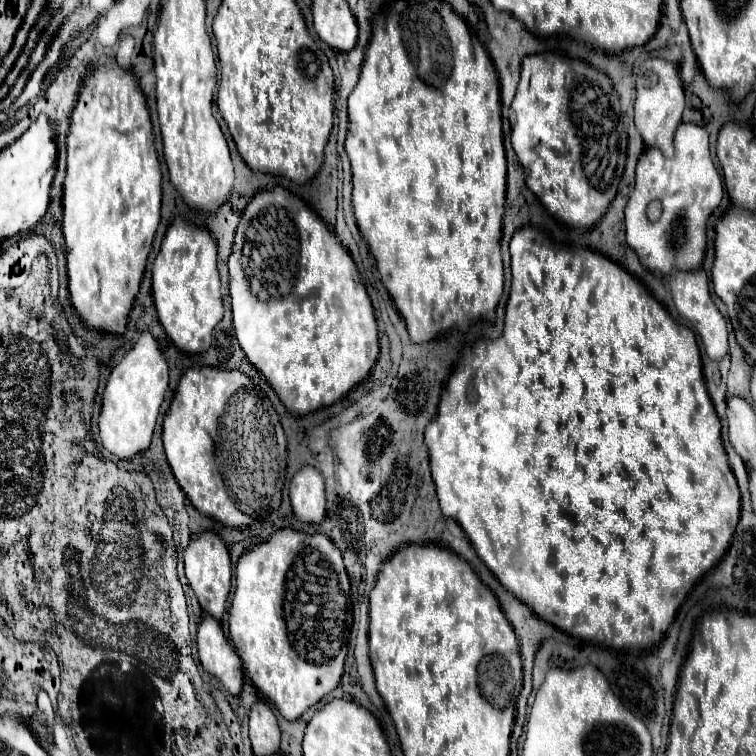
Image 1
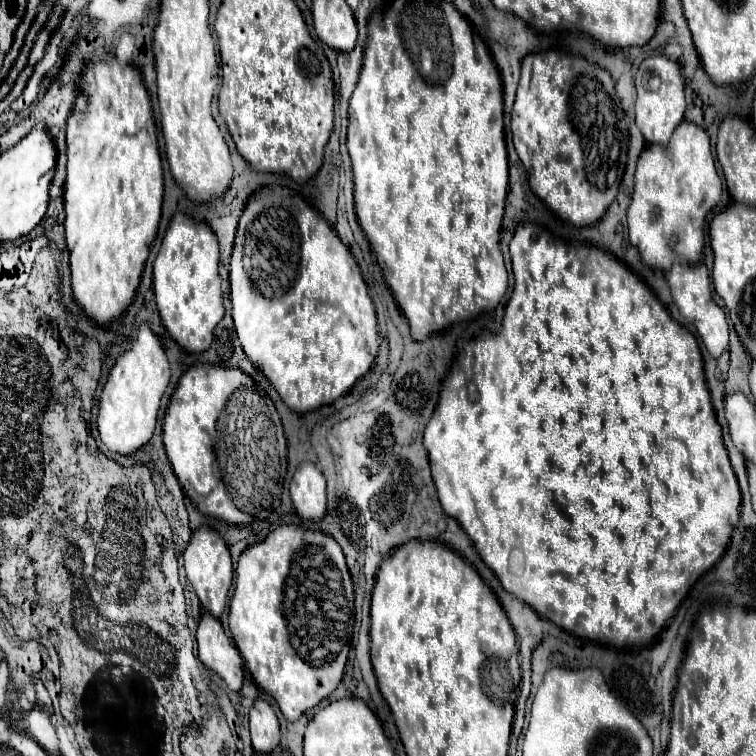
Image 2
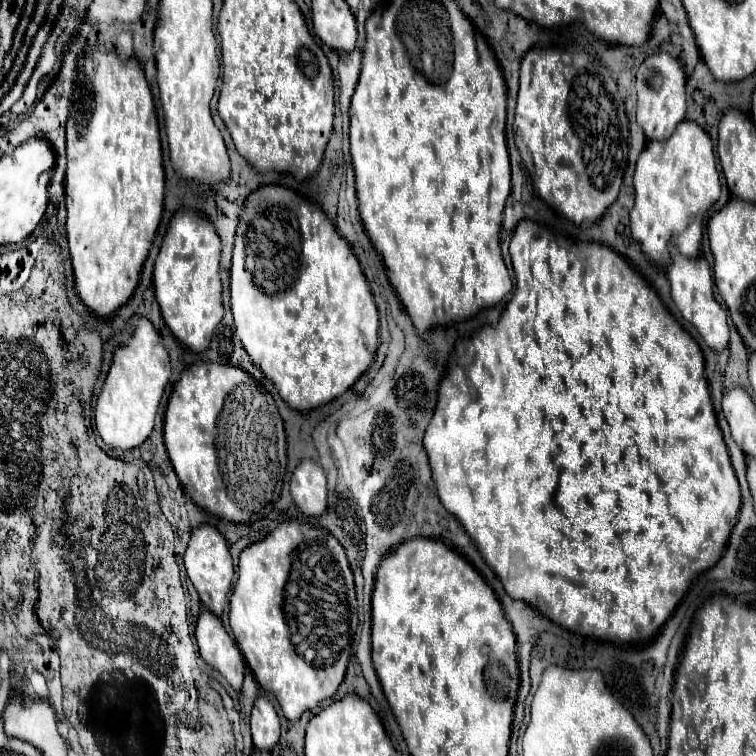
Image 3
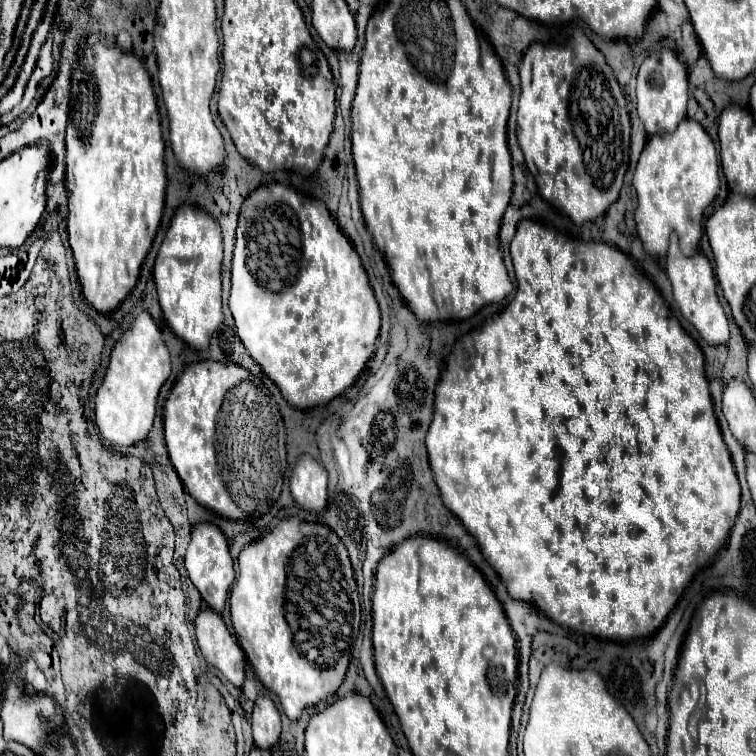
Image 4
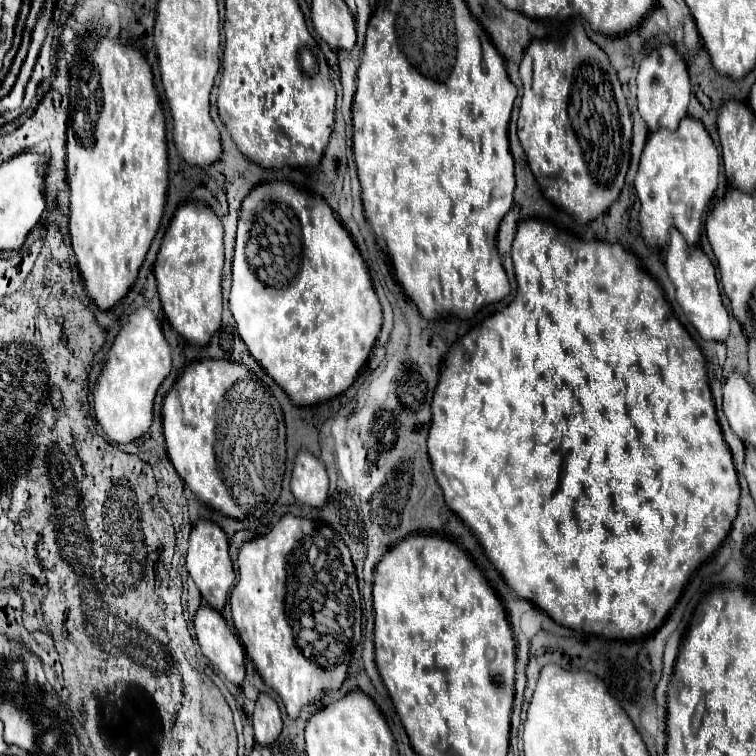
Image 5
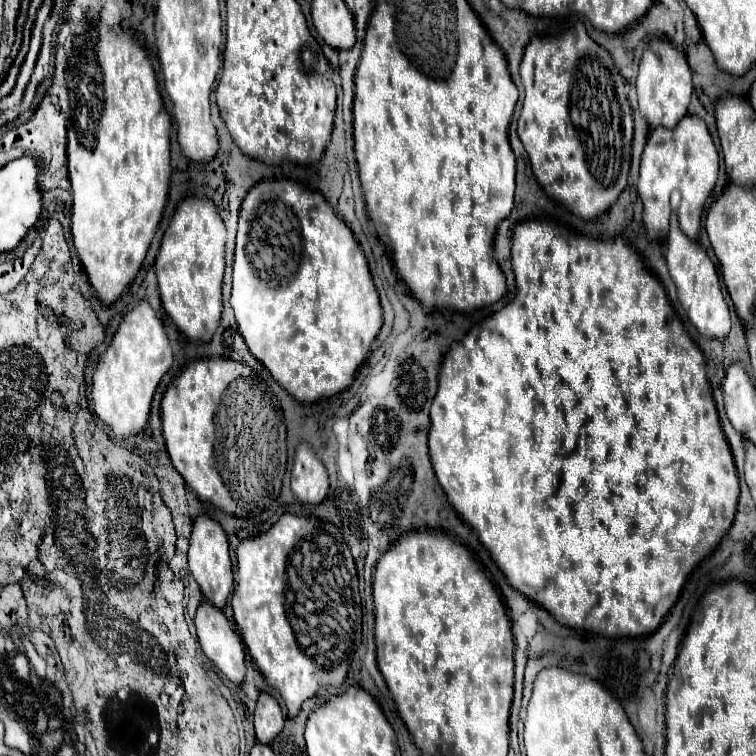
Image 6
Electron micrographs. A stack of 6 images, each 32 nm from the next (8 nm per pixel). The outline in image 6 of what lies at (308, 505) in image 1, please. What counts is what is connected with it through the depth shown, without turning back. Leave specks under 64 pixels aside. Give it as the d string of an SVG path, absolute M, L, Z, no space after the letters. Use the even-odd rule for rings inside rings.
M300 444L296 450L292 492L302 504L320 504L328 494L328 472L308 444Z

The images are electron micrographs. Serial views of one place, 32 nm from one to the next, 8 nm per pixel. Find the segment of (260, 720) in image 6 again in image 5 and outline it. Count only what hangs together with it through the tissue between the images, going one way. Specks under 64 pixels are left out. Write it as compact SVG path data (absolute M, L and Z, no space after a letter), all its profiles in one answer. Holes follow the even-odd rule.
M268 694L258 696L252 724L254 724L254 740L260 746L270 746L280 736L282 732L280 710L278 704Z

